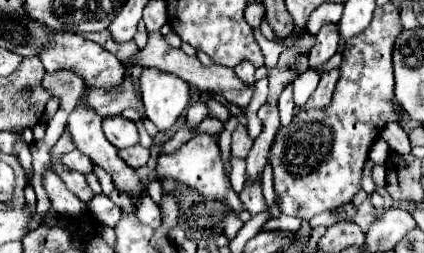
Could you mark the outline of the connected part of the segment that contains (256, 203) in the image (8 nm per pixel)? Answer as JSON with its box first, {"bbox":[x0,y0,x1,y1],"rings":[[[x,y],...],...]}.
{"bbox":[240,182,266,216],"rings":[[[260,182],[244,186],[244,190],[240,192],[240,200],[242,200],[244,208],[246,208],[252,216],[256,216],[256,214],[260,214],[260,212],[266,210],[266,200],[264,200],[264,196],[262,196],[262,186],[260,186]]]}

